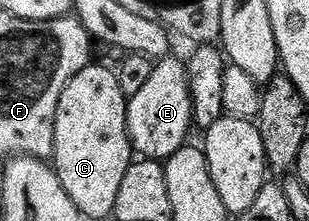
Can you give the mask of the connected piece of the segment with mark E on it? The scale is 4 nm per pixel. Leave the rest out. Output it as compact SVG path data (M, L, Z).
M165 57L155 64L150 81L128 100L128 136L137 156L167 161L178 149L189 142L188 134L194 131L192 98L188 84L188 68L173 57Z

